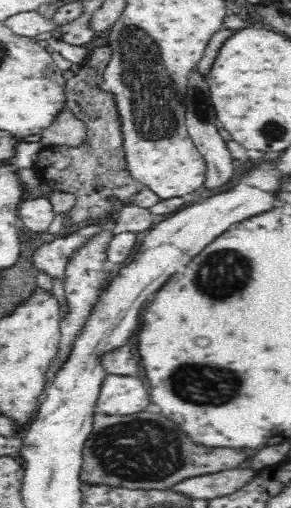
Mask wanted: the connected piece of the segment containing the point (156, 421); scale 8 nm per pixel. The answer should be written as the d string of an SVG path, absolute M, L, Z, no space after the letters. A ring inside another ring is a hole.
M142 412L132 416L108 416L101 413L96 415L94 430L83 450L83 466L79 471L81 480L85 482L105 482L106 484L124 486L134 490L142 489L166 490L172 489L180 481L206 474L216 474L224 471L238 469L240 465L248 466L250 454L244 448L210 448L204 444L196 444L190 440L180 426L176 426L170 418L152 414L152 412Z

